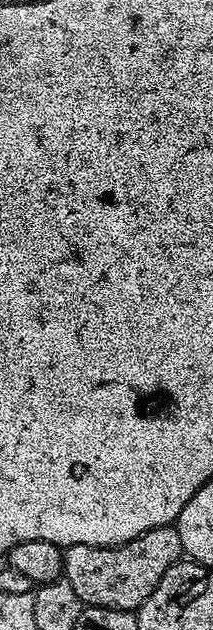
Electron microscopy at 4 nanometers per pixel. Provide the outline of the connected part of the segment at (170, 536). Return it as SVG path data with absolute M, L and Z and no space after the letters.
M175 526L150 529L142 537L117 547L95 547L74 545L63 548L64 573L62 578L70 581L74 593L90 607L122 609L135 612L154 593L158 581L175 563L181 562L184 550L182 537L178 537Z

